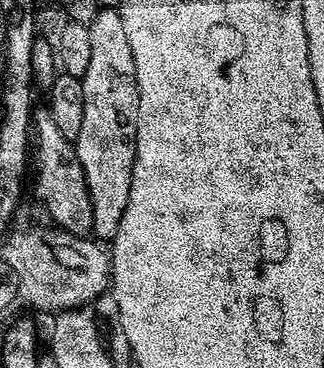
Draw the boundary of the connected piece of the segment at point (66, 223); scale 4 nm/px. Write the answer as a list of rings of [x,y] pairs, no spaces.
[[[36,111],[33,116],[33,168],[39,171],[39,185],[35,192],[51,215],[54,227],[69,233],[70,236],[87,238],[92,235],[93,202],[89,198],[89,186],[85,182],[85,170],[79,161],[72,141],[57,130],[50,111]]]

